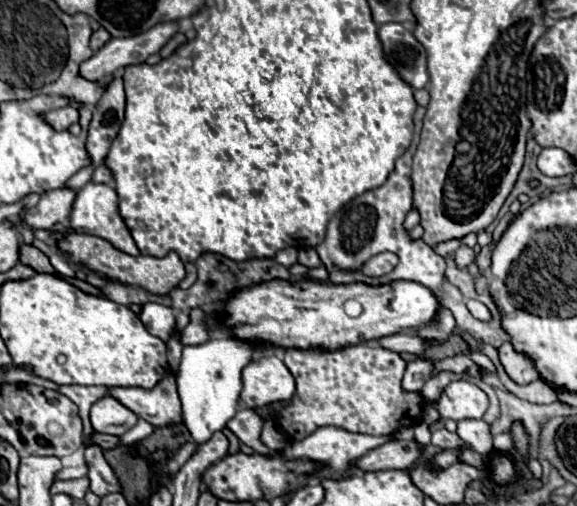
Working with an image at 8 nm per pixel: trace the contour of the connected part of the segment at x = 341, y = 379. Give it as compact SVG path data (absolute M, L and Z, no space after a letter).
M367 343L335 351L321 347L285 349L283 363L297 381L297 395L279 415L279 427L291 441L305 439L305 435L327 425L363 435L391 435L403 425L409 409L419 421L423 397L421 393L403 393L401 379L407 363L399 353Z

